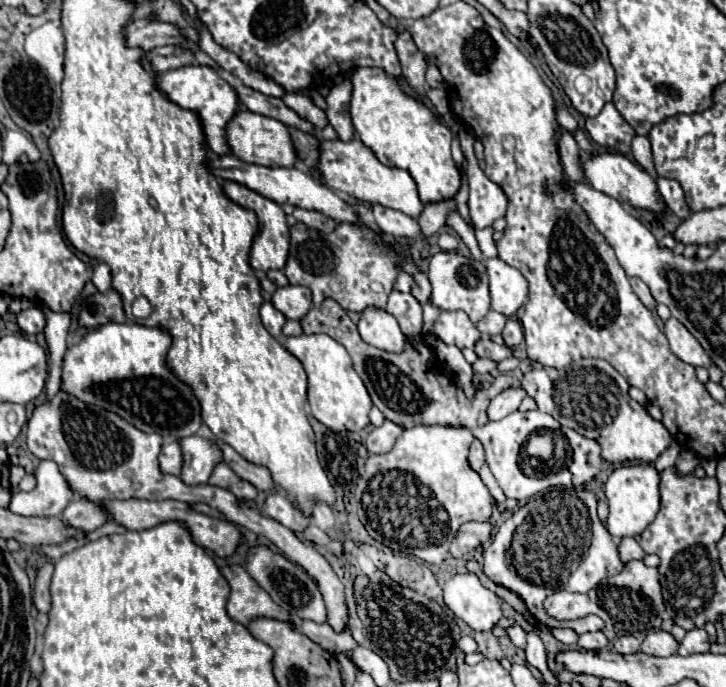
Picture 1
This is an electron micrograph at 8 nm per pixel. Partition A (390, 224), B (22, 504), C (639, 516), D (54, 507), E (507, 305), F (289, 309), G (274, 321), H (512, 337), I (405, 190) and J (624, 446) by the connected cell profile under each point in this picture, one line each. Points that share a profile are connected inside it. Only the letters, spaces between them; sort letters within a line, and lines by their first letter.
A
B D
C
E
F
G
H
I
J

